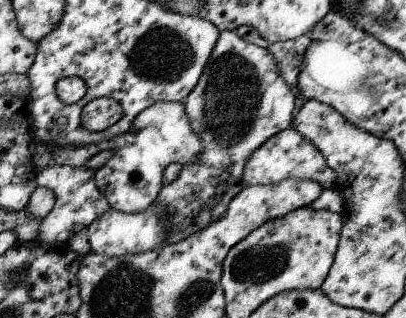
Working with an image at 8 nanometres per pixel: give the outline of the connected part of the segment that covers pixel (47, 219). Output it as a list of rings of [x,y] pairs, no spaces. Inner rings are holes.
[[[101,150],[92,155],[83,165],[51,166],[41,170],[35,177],[36,185],[50,189],[54,195],[53,209],[41,220],[38,239],[46,244],[59,243],[79,232],[85,231],[91,222],[98,219],[110,208],[105,196],[97,189],[93,174],[96,168],[100,168],[112,155],[113,150]]]

